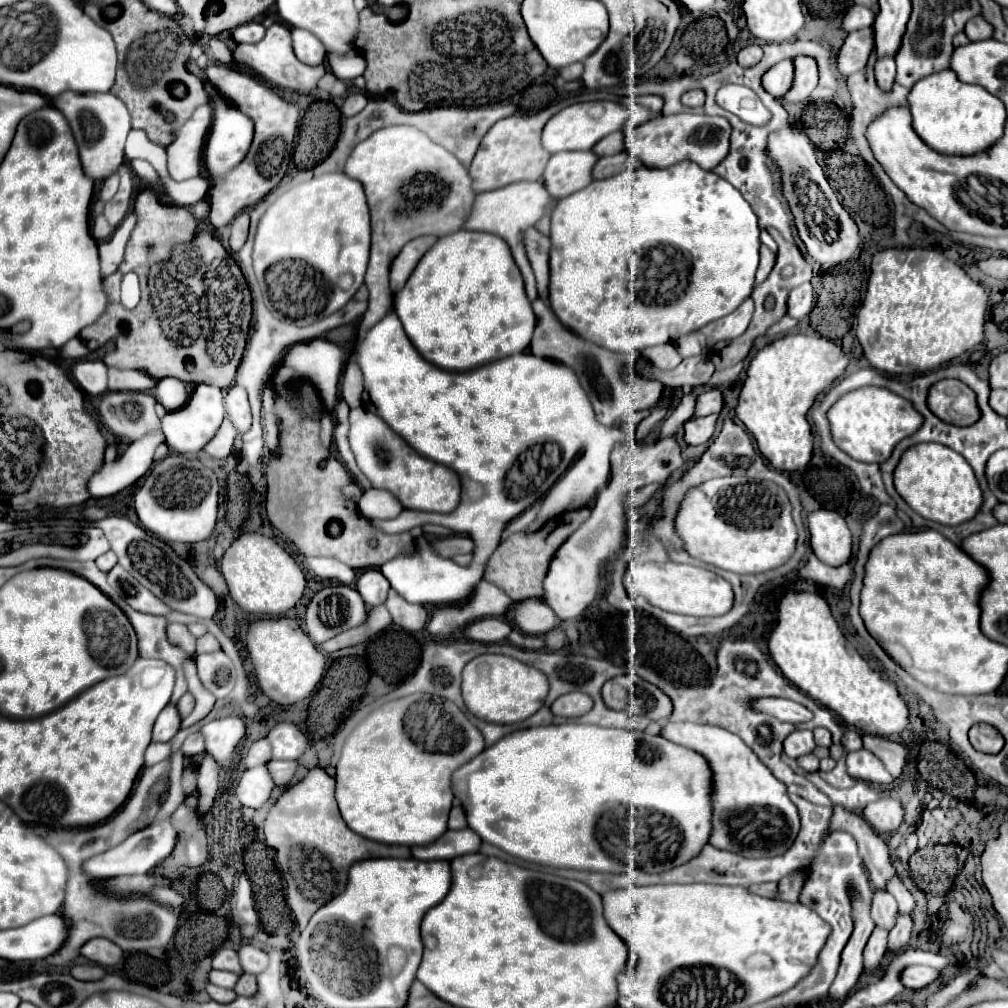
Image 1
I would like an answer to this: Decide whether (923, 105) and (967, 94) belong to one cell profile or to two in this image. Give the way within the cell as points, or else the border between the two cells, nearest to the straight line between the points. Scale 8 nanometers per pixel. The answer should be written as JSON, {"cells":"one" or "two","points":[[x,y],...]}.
{"cells":"one","points":[[943,98]]}

